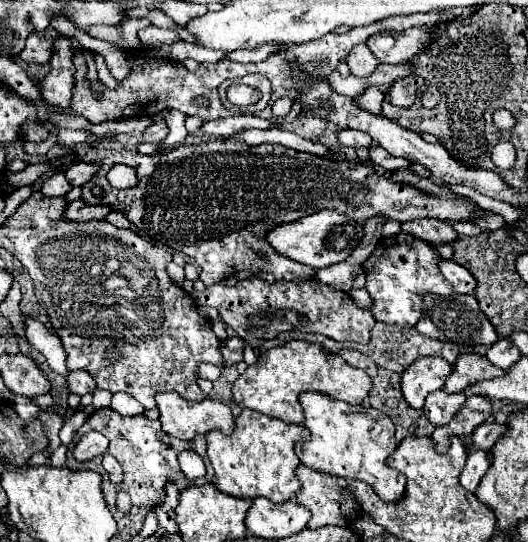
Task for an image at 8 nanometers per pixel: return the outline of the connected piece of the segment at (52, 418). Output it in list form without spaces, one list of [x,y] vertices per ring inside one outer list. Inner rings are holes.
[[[42,412],[38,416],[42,422],[46,422],[46,430],[48,430],[48,438],[50,438],[50,446],[48,452],[54,452],[60,446],[60,438],[58,438],[58,430],[62,428],[62,416],[58,416],[58,412]]]

